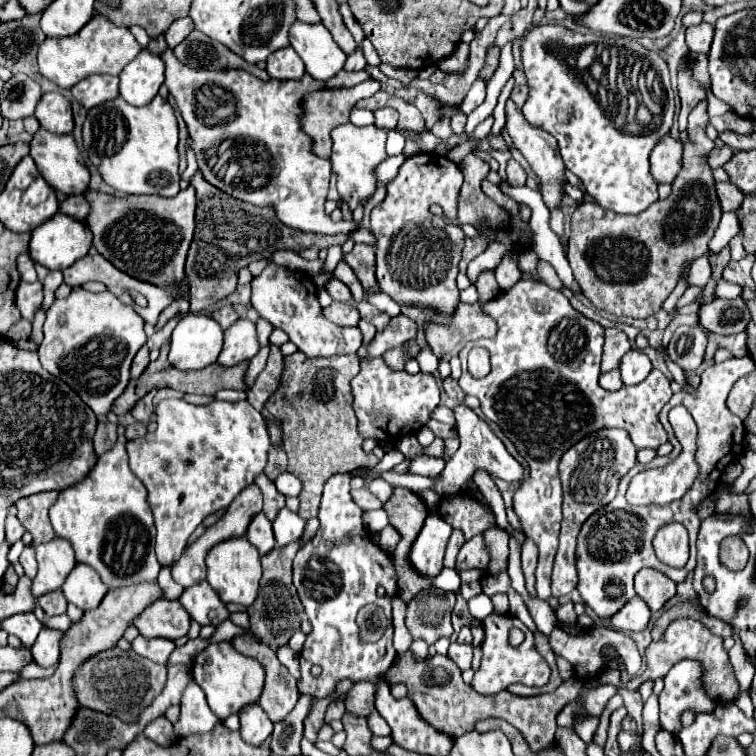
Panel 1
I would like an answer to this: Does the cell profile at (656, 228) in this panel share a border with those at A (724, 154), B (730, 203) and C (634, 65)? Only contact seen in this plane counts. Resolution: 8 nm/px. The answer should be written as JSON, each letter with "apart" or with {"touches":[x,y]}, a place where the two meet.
{"A":{"touches":[707,158]},"B":{"touches":[718,197]},"C":{"touches":[624,213]}}

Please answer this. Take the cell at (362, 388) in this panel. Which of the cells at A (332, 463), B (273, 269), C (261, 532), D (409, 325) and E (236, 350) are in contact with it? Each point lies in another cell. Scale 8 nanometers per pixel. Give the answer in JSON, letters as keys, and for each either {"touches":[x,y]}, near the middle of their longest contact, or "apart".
{"A":{"touches":[353,399]},"B":{"touches":[361,339]},"C":"apart","D":{"touches":[369,346]},"E":"apart"}

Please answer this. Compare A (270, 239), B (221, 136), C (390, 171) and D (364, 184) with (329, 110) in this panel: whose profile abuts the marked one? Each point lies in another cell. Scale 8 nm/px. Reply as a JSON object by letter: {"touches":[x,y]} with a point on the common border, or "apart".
{"A":"apart","B":{"touches":[304,129]},"C":"apart","D":{"touches":[331,136]}}

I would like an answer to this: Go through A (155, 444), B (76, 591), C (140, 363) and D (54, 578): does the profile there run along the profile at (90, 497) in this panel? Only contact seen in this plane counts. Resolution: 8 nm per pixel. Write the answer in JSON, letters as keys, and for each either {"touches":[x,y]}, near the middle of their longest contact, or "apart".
{"A":{"touches":[142,484]},"B":{"touches":[95,573]},"C":"apart","D":{"touches":[70,544]}}

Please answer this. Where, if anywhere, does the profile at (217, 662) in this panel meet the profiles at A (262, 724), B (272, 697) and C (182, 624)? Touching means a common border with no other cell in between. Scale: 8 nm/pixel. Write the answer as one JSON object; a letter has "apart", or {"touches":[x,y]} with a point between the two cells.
{"A":{"touches":[246,705]},"B":{"touches":[257,661]},"C":"apart"}

